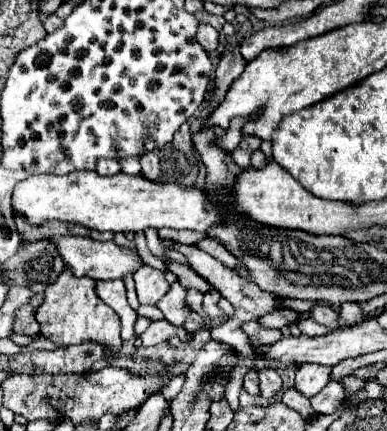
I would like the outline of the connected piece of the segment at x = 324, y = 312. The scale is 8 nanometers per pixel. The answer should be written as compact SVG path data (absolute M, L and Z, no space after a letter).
M317 304L317 306L311 310L311 316L313 316L315 322L325 324L325 326L331 328L331 330L339 328L339 314L337 314L335 308L331 308L331 306L327 306L327 304Z

